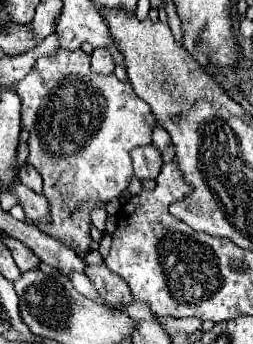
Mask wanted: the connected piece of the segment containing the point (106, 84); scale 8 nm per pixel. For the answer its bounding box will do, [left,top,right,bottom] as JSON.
[16,49,156,253]

